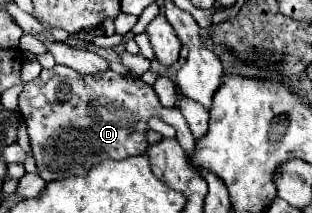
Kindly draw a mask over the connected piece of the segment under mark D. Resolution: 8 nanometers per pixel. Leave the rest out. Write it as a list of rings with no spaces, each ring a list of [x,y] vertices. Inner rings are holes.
[[[64,65],[42,69],[34,81],[24,85],[24,91],[20,93],[20,113],[26,121],[36,167],[44,181],[86,175],[86,171],[104,159],[120,161],[146,153],[146,133],[150,131],[148,121],[152,117],[170,123],[176,129],[176,139],[186,155],[192,155],[194,149],[190,127],[180,109],[162,107],[154,89],[132,73],[120,75],[106,71],[100,75],[84,75]]]

